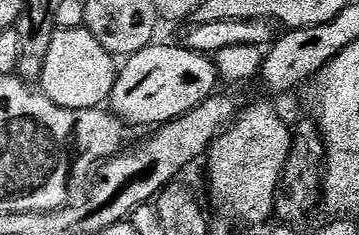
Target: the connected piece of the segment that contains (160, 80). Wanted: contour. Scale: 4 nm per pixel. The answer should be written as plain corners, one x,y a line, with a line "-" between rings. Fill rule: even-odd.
149,44
134,56
128,57
127,64
133,68
122,67
118,71
111,97
111,111
113,115
121,117
126,125
142,124
152,129
154,126
169,124
175,118
195,110
195,106
218,91
216,63
204,52
193,52
177,44

